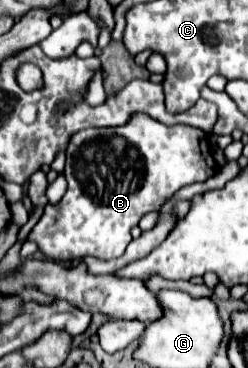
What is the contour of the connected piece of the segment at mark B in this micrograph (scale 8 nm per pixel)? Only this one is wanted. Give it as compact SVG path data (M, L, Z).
M135 113L133 119L121 127L79 131L71 137L67 147L67 163L63 171L67 179L67 191L57 205L45 207L39 223L33 227L27 239L37 243L39 253L53 261L71 261L85 255L97 259L117 259L125 253L131 241L131 227L135 227L145 213L157 211L177 189L205 181L213 173L217 173L217 163L213 159L211 143L207 133L197 127L167 127L145 113Z

